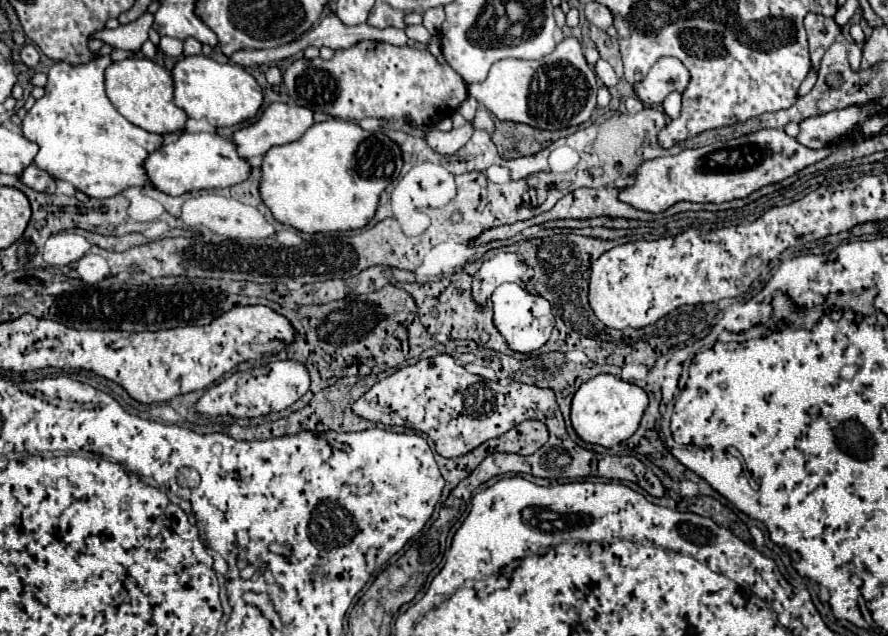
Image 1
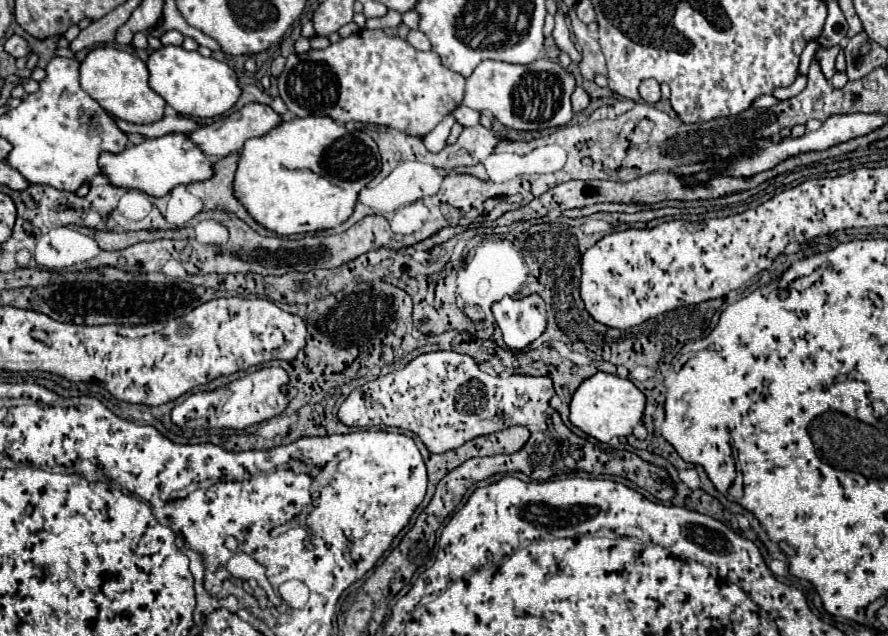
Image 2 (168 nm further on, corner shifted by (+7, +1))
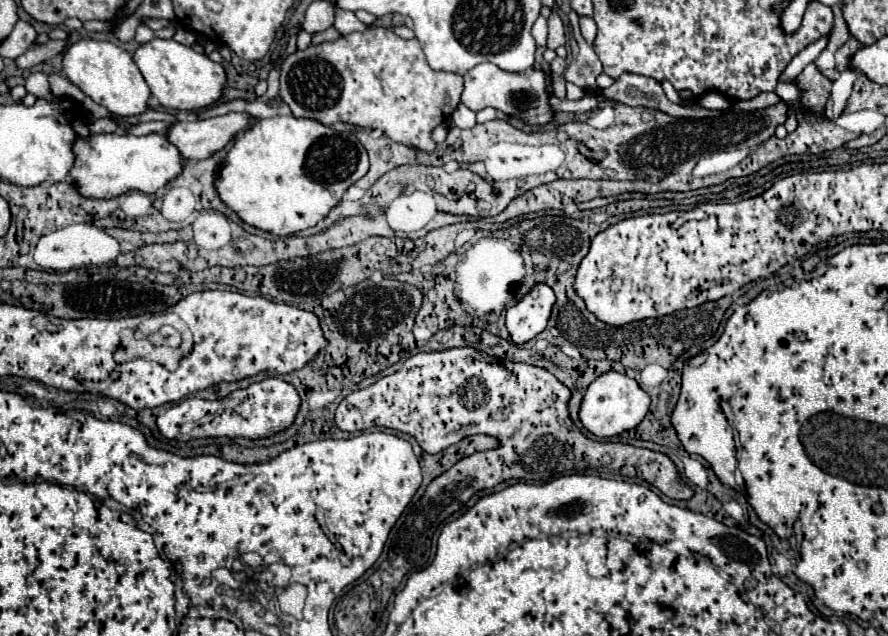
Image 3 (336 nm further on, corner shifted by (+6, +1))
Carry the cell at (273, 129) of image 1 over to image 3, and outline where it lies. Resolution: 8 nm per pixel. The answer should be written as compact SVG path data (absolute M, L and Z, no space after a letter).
M230 112L226 116L196 120L196 122L176 122L170 124L166 138L180 150L184 160L204 160L224 148L234 134L248 126L248 114Z

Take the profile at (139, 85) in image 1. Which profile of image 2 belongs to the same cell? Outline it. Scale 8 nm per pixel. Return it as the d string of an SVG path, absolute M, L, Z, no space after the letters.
M113 46L91 50L81 62L81 88L115 118L133 124L151 124L163 120L165 116L165 100L149 88L147 64L127 50Z

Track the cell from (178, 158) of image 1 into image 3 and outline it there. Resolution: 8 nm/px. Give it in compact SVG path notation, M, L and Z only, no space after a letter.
M112 132L112 134L90 134L88 138L78 136L72 144L72 150L76 154L74 166L68 172L72 178L72 184L84 198L116 198L128 190L140 190L144 194L156 194L162 190L172 178L176 178L182 172L182 158L176 146L168 142L164 134L146 134L146 136L134 136L124 132Z

